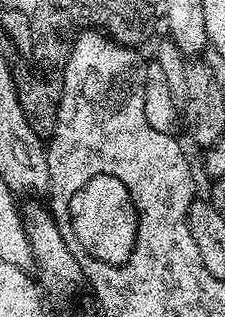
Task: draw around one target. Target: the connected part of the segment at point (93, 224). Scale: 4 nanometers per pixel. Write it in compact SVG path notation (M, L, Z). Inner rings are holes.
M88 179L88 185L73 191L68 198L71 226L86 251L96 260L112 267L125 263L134 254L134 199L128 187L120 187L114 179Z

